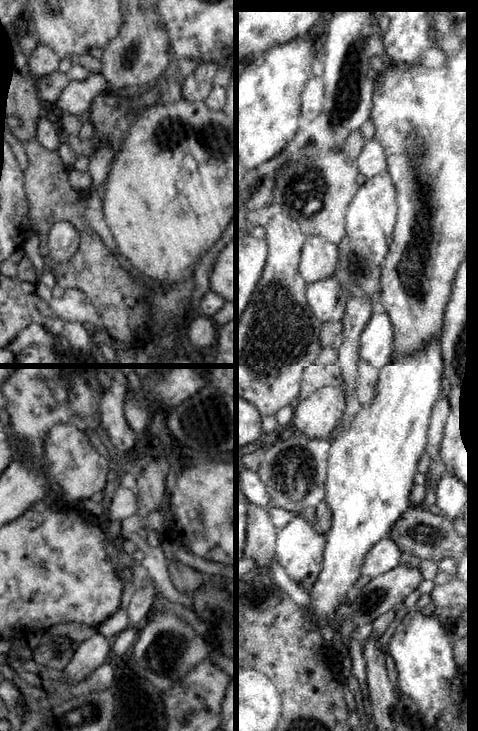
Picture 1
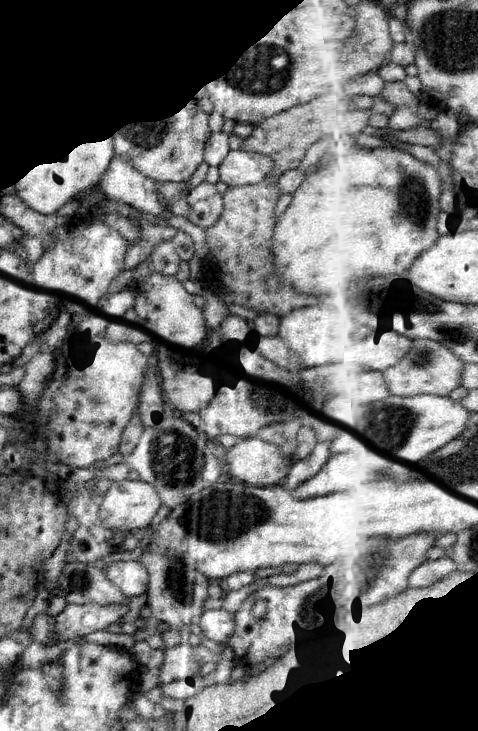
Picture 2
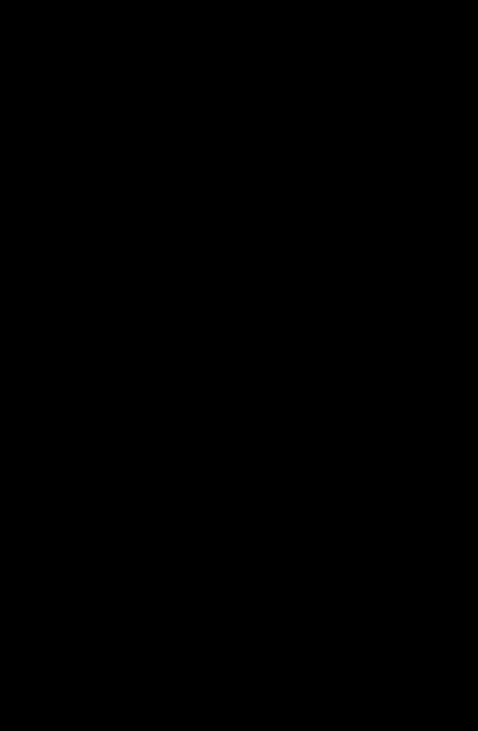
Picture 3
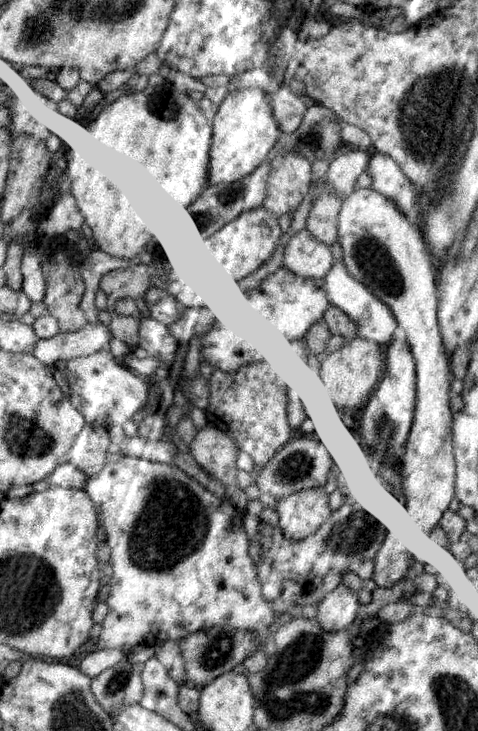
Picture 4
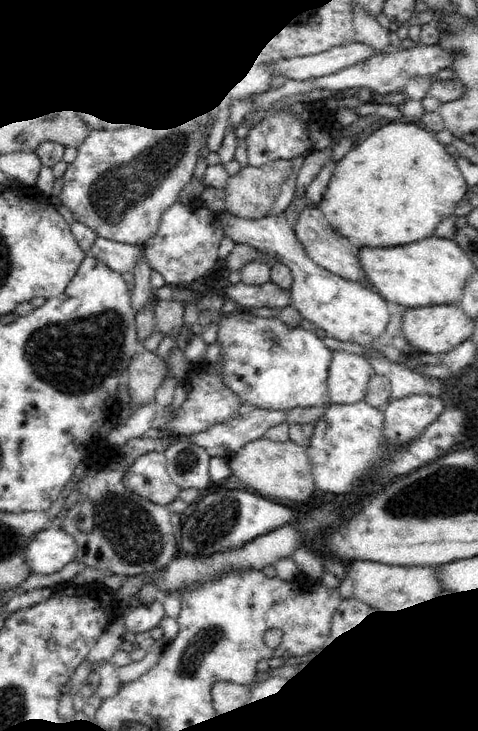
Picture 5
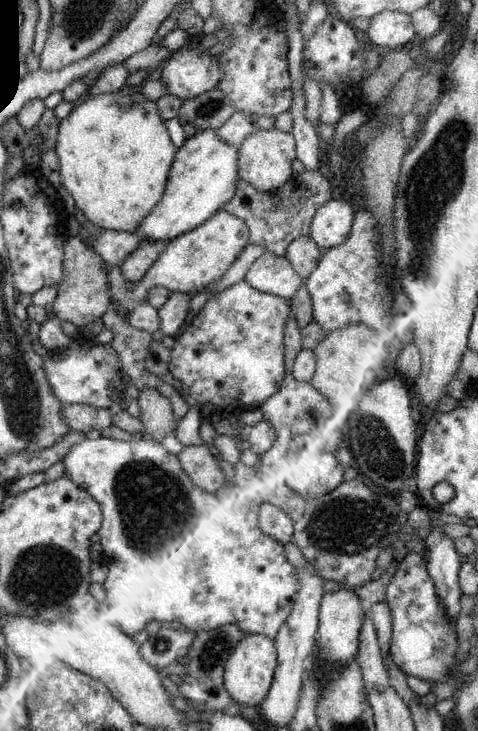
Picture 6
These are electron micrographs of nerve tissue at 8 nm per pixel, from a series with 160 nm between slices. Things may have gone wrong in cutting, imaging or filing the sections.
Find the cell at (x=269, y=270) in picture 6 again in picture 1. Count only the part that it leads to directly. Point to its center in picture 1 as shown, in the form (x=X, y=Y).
(x=319, y=257)

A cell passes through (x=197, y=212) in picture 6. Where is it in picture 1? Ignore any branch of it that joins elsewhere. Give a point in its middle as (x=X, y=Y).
(x=261, y=108)

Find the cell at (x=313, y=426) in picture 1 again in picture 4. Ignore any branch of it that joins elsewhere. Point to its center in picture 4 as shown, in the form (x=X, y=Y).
(x=348, y=376)

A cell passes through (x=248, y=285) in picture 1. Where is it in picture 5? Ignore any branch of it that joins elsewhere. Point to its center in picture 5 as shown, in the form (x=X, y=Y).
(x=353, y=313)

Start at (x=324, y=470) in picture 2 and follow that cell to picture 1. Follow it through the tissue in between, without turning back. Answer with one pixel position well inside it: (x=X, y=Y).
(x=376, y=344)

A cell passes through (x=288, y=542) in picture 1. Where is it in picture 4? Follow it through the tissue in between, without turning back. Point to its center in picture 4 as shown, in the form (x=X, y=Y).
(x=299, y=514)

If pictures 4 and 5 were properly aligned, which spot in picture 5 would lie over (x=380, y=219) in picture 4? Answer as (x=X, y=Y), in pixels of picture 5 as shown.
(x=414, y=438)

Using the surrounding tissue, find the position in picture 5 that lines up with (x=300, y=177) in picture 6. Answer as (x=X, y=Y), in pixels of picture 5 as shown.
(x=443, y=357)

